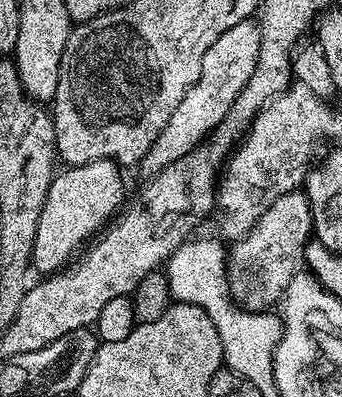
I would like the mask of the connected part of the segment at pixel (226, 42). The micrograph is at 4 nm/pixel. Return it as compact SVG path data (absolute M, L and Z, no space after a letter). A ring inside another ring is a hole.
M244 19L239 21L239 25L231 25L231 29L227 29L211 49L207 49L199 81L187 89L187 97L179 101L179 109L171 113L171 121L163 125L159 137L155 137L151 149L141 159L139 167L146 171L146 176L157 175L184 155L193 154L213 134L213 130L227 117L231 105L235 105L235 97L243 93L243 85L251 81L251 73L255 73L255 61L259 57L260 40L260 26L253 19Z

